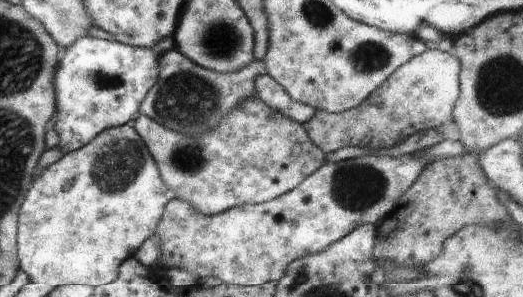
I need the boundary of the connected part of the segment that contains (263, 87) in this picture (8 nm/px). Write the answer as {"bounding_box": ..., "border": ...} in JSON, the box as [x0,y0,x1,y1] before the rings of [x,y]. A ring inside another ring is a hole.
{"bounding_box":[255,74,316,123],"border":[[[269,74],[259,75],[255,79],[255,91],[257,96],[273,109],[293,119],[297,123],[305,123],[315,115],[316,109],[295,101]]]}

